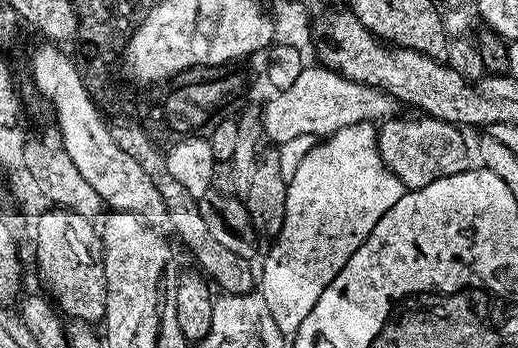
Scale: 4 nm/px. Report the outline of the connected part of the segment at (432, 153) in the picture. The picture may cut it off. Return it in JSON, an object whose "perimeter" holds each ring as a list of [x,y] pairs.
{"perimeter":[[[423,116],[421,120],[402,122],[387,119],[381,122],[378,130],[380,155],[407,190],[428,187],[430,181],[463,173],[472,165],[472,149],[466,146],[466,137],[462,134],[465,132],[459,126],[435,117]]]}

